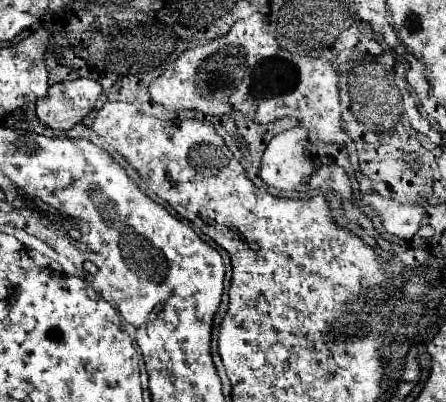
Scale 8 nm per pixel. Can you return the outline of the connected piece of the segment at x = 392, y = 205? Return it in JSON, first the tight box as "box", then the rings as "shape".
{"box":[356,173,424,241],"shape":[[[356,173],[356,179],[360,183],[362,199],[368,201],[368,205],[382,219],[384,231],[388,231],[394,237],[410,241],[420,227],[420,221],[424,217],[424,207],[412,205],[412,203],[396,203],[396,201],[382,199],[370,189],[370,179],[366,175]]]}

